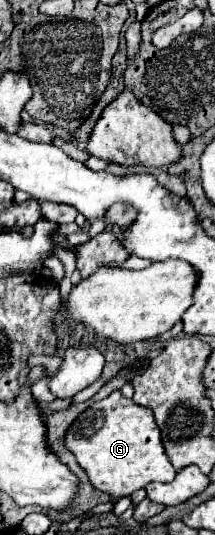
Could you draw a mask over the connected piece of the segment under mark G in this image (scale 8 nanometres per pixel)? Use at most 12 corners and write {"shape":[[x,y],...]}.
{"shape":[[121,391],[85,409],[65,445],[117,499],[177,473],[153,411]]}

